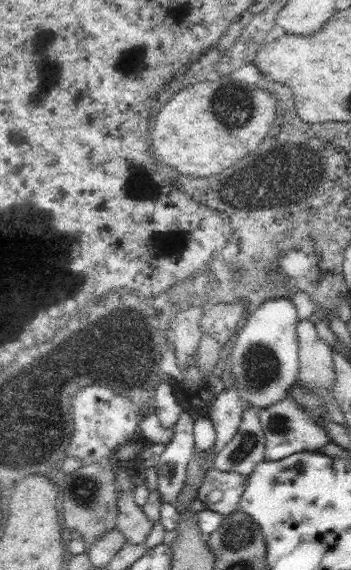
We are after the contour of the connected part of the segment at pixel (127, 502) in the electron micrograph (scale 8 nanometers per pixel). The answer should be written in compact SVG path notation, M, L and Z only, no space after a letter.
M116 466L116 480L123 489L119 515L117 516L117 529L131 544L144 543L153 528L153 521L148 519L141 507L135 501L135 493L130 480L129 466Z

